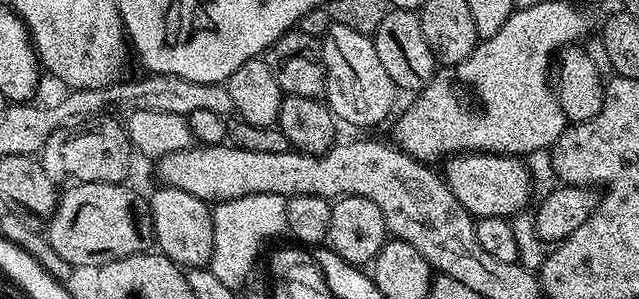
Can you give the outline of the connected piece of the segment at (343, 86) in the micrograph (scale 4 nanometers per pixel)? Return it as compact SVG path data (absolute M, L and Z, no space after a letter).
M331 23L325 37L321 38L320 56L326 68L324 101L339 122L347 121L350 125L378 125L393 111L396 86L392 83L392 79L388 79L388 71L384 71L376 55L376 47L371 34L352 31L352 27Z

